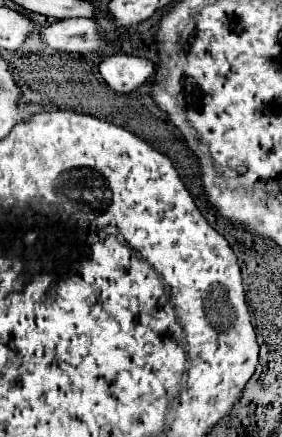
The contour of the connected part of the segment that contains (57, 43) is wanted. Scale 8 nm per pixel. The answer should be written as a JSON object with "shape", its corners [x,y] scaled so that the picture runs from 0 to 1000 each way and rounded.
{"shape":[[[245,41],[202,46],[195,55],[138,64],[145,96],[188,114],[309,124],[344,114],[358,101],[358,78],[330,41]]]}

